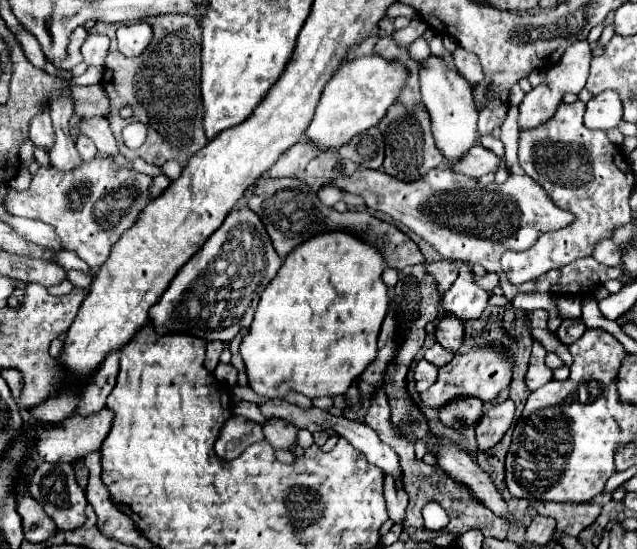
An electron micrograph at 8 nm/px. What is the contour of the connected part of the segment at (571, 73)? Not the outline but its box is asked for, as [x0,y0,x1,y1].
[519,42,591,130]

